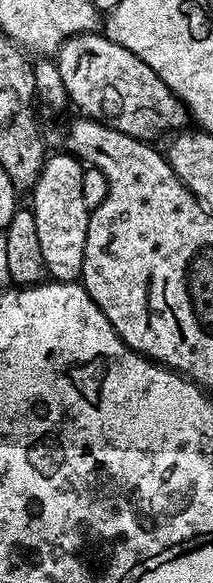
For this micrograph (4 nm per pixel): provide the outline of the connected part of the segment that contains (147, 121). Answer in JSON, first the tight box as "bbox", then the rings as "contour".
{"bbox":[55,32,191,142],"contour":[[[97,32],[79,33],[63,41],[62,46],[55,55],[55,61],[59,75],[63,78],[66,94],[72,107],[77,107],[82,117],[99,122],[103,126],[111,126],[111,130],[119,130],[123,134],[131,134],[137,140],[146,142],[156,141],[156,136],[168,137],[190,123],[191,116],[185,107],[185,103],[131,50],[123,50],[115,42],[111,42],[108,36]]]}

